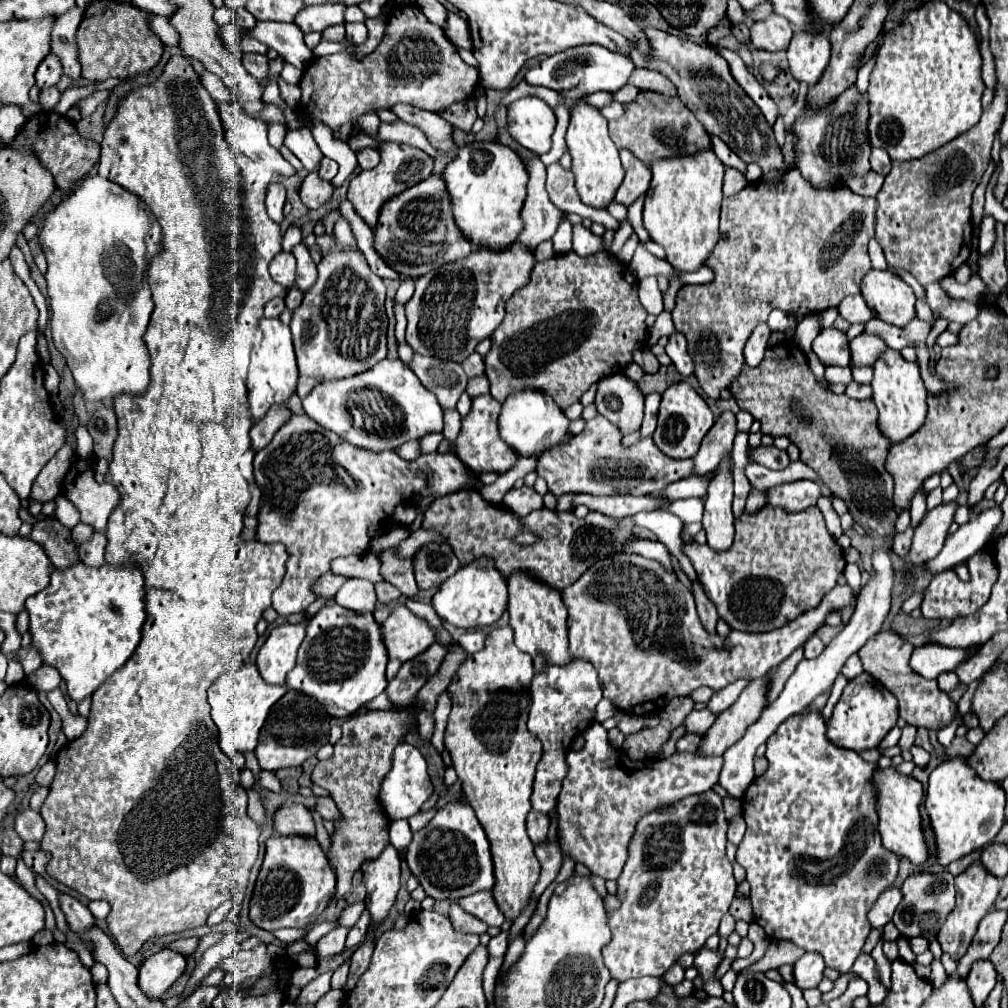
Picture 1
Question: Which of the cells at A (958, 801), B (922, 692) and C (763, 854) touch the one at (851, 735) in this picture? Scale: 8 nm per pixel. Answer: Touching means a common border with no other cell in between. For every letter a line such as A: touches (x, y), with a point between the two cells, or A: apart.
A: apart
B: touches (889, 692)
C: touches (835, 744)

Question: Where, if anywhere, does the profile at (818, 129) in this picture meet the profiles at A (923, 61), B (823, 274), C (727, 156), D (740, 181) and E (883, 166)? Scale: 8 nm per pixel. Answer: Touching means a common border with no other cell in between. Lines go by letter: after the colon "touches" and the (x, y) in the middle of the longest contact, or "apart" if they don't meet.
A: touches (867, 122)
B: touches (810, 180)
C: apart
D: apart
E: touches (868, 159)

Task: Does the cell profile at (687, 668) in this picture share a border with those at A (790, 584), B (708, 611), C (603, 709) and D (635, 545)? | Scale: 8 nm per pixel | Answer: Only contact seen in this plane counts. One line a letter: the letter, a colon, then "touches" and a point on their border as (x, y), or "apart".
A: touches (788, 622)
B: touches (699, 616)
C: touches (611, 702)
D: touches (649, 558)

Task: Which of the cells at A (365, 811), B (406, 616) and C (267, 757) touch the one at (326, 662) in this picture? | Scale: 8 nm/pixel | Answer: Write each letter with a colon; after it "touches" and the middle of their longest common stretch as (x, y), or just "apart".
A: touches (347, 717)
B: touches (384, 642)
C: touches (313, 698)

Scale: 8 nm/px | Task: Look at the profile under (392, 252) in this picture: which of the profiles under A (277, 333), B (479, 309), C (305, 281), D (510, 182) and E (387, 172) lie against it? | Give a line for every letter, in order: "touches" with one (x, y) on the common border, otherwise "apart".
A: apart
B: touches (447, 262)
C: apart
D: touches (452, 215)
E: touches (397, 194)

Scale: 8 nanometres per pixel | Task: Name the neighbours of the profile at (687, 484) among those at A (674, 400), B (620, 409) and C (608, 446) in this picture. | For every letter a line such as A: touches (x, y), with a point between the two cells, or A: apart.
A: apart
B: apart
C: touches (674, 482)

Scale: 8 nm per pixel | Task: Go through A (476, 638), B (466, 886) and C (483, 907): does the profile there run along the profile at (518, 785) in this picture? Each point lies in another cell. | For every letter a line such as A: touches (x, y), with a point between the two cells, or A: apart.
A: touches (483, 645)
B: touches (485, 836)
C: touches (497, 905)

